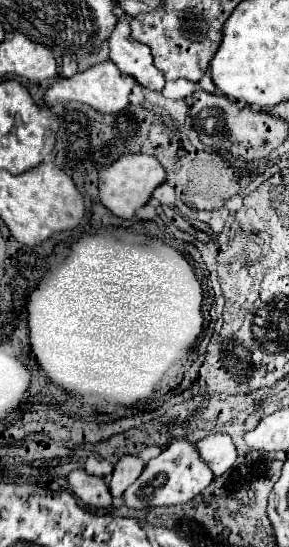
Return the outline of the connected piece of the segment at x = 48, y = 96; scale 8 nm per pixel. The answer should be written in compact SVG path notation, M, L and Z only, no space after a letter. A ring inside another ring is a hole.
M105 61L99 65L89 67L87 71L81 71L69 79L61 79L57 83L53 83L47 91L45 91L45 101L53 103L53 101L79 101L85 105L91 105L93 109L101 111L101 113L119 113L123 109L129 107L129 95L135 87L135 79L129 75L123 75L117 71L117 67L113 65L113 61Z

